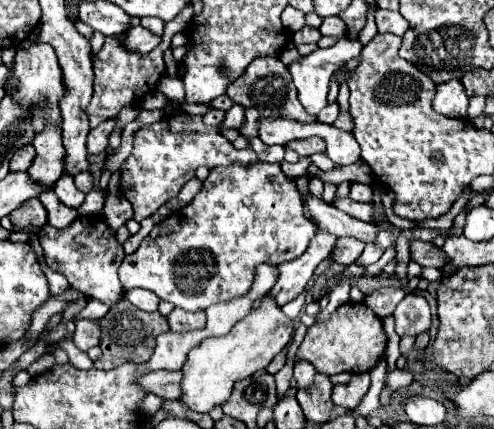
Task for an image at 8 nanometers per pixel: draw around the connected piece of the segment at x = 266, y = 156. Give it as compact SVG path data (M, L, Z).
M248 138L250 142L250 150L254 150L262 162L282 162L284 158L284 146L268 146L264 142L260 142L260 138Z

